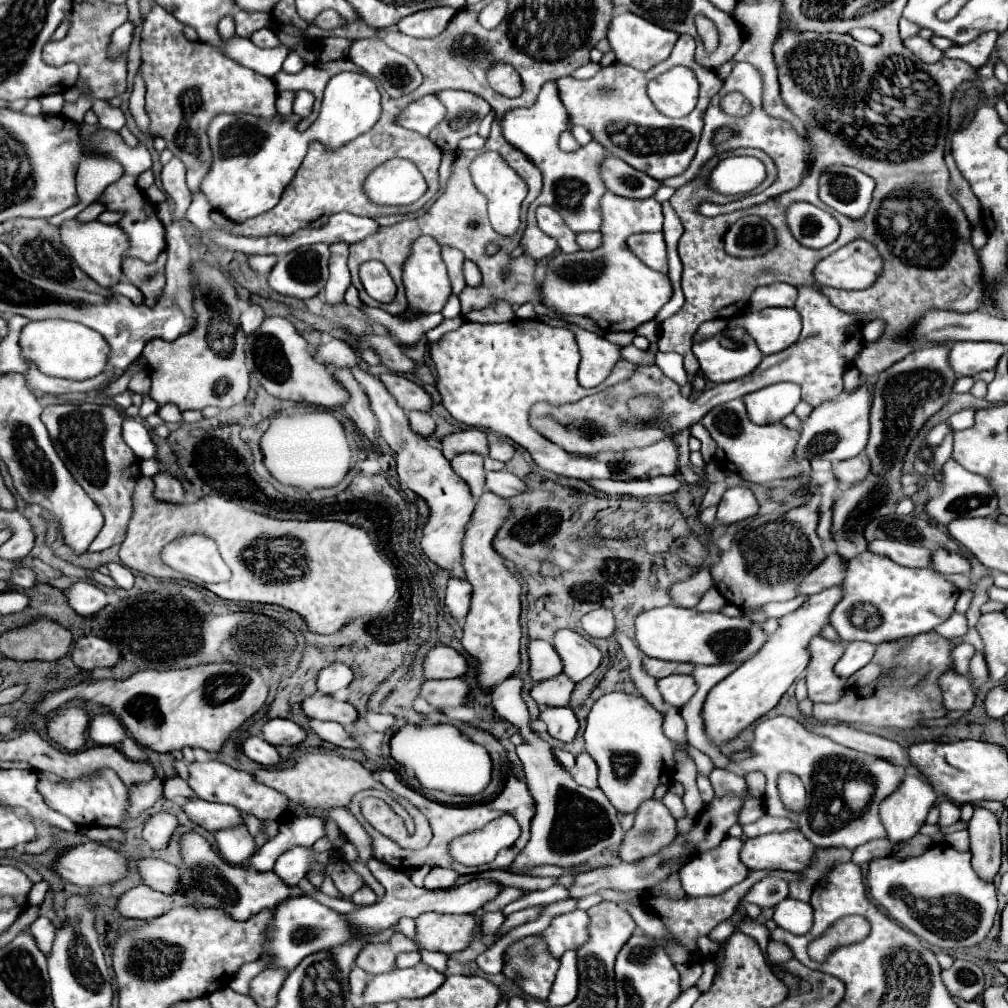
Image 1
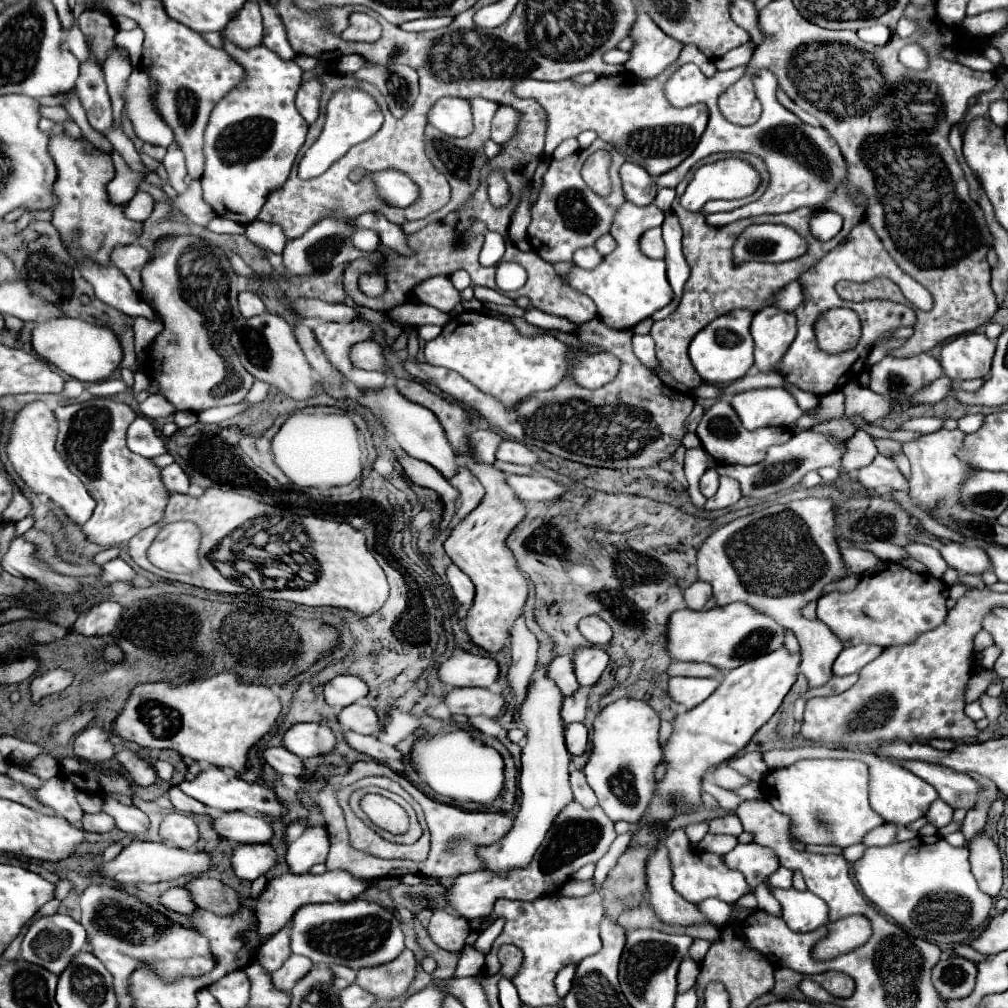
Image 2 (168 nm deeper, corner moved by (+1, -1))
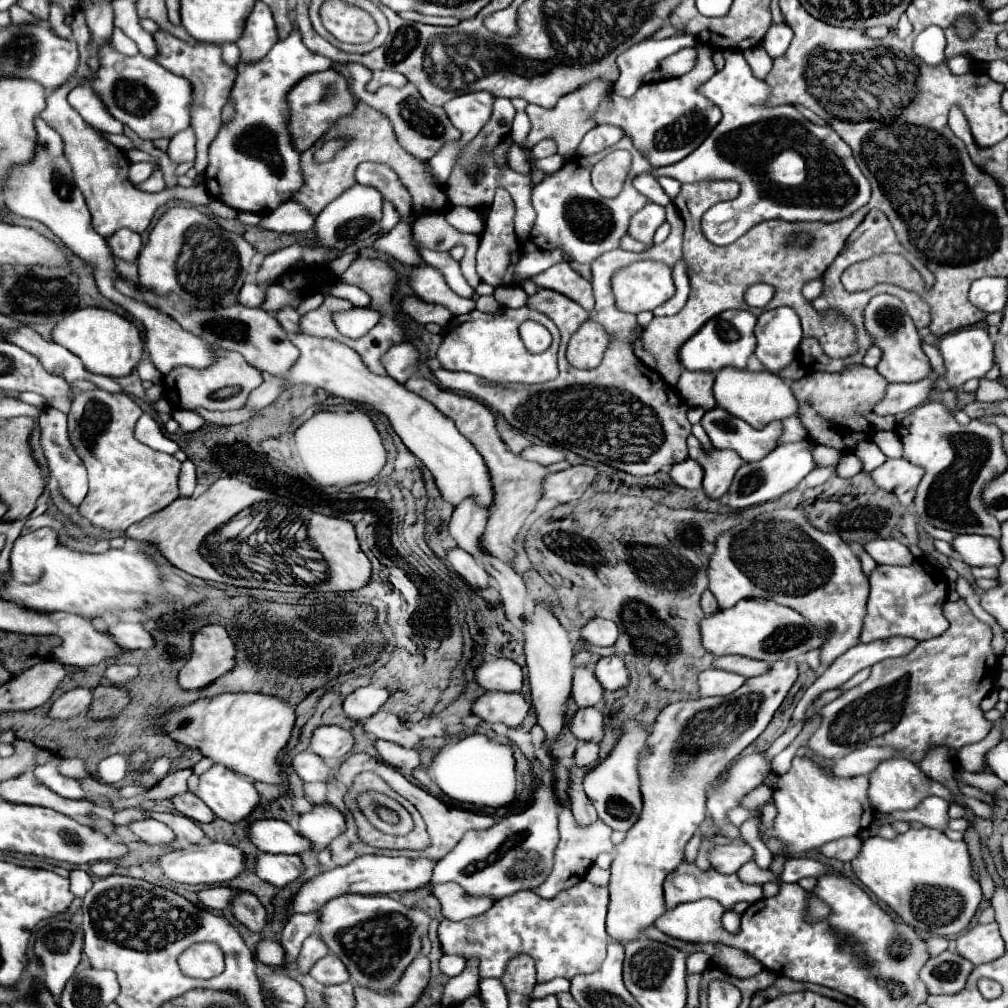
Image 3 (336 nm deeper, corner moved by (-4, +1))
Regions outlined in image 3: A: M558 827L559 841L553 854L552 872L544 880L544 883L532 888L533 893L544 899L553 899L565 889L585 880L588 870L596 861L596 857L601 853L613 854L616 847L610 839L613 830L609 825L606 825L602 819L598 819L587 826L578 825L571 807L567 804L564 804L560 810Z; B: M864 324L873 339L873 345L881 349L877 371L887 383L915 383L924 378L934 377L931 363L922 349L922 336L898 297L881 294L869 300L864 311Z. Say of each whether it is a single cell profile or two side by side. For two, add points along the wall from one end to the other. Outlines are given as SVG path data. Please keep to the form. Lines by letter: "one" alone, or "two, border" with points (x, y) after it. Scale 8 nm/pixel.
A: one
B: one

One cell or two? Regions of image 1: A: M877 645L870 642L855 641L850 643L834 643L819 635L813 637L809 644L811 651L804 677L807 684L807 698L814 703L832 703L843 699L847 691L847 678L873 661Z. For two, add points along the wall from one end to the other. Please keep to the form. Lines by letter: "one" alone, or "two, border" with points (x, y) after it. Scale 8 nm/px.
A: two, border (845, 644), (841, 655), (833, 665), (833, 669), (846, 679)

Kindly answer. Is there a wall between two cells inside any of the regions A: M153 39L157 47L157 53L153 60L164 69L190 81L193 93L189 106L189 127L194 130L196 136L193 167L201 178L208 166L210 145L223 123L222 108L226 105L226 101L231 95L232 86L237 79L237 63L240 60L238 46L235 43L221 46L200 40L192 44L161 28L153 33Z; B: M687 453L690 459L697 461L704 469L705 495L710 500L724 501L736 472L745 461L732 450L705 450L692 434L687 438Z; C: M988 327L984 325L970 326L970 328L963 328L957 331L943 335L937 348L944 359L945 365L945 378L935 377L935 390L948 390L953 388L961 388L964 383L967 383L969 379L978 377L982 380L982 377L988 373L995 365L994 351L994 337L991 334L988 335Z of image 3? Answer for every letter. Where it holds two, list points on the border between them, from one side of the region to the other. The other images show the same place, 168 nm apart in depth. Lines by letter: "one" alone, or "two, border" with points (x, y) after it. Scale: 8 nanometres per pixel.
A: two, border (224, 46), (223, 58), (236, 68)
B: one
C: one

